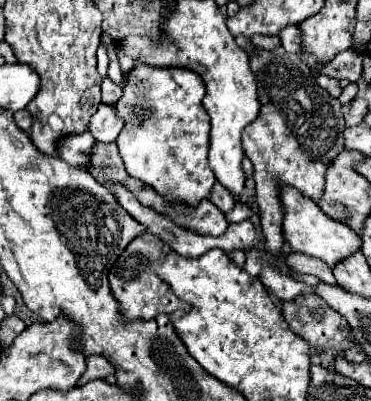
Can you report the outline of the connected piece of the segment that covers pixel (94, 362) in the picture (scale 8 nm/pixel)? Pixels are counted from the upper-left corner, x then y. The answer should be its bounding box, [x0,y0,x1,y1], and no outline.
[77,355,113,385]

